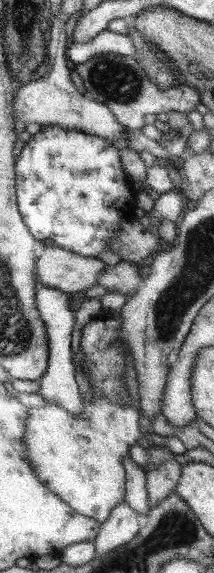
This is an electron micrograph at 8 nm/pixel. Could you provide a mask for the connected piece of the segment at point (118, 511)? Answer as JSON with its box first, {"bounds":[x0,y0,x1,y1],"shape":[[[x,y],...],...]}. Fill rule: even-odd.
{"bounds":[94,500,138,557],"shape":[[[125,500],[117,502],[109,516],[100,523],[100,530],[94,542],[95,557],[107,554],[110,550],[129,542],[138,533],[138,512],[129,508]]]}

